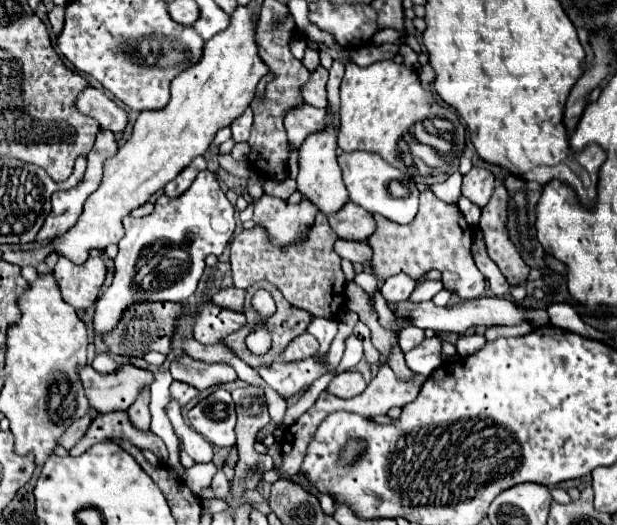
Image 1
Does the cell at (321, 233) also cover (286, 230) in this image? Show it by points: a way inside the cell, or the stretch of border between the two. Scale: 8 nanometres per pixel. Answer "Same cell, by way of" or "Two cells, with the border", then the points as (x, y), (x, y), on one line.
Two cells, with the border (276, 247), (283, 248), (290, 246), (302, 246), (302, 244), (306, 242), (308, 234), (310, 234), (311, 227), (314, 227), (315, 217), (317, 214)

